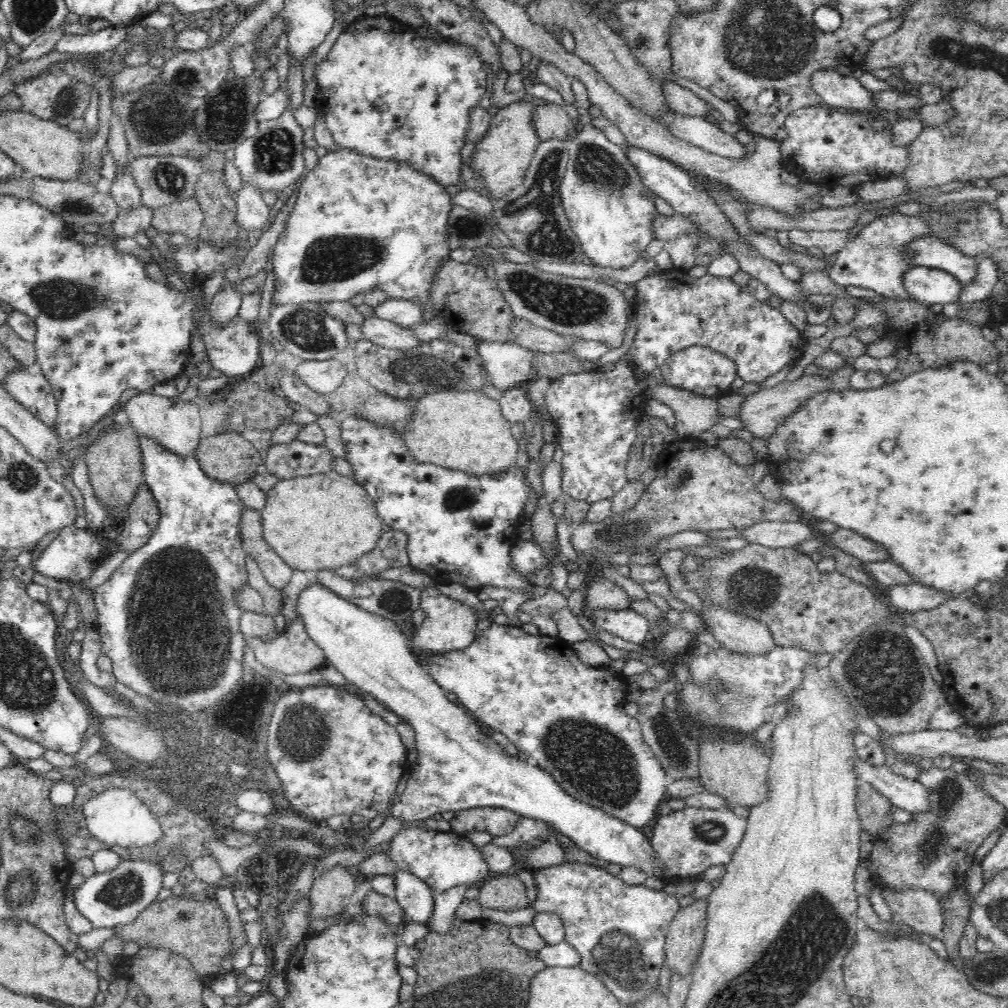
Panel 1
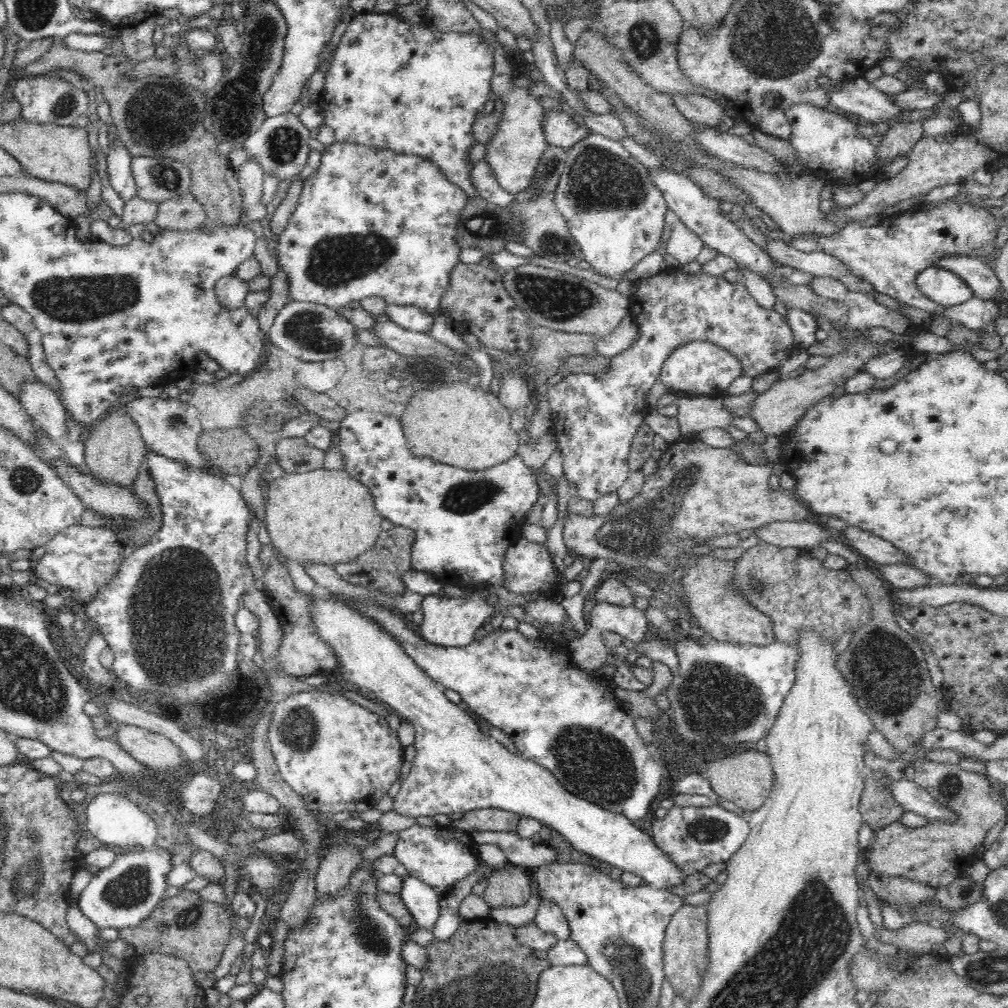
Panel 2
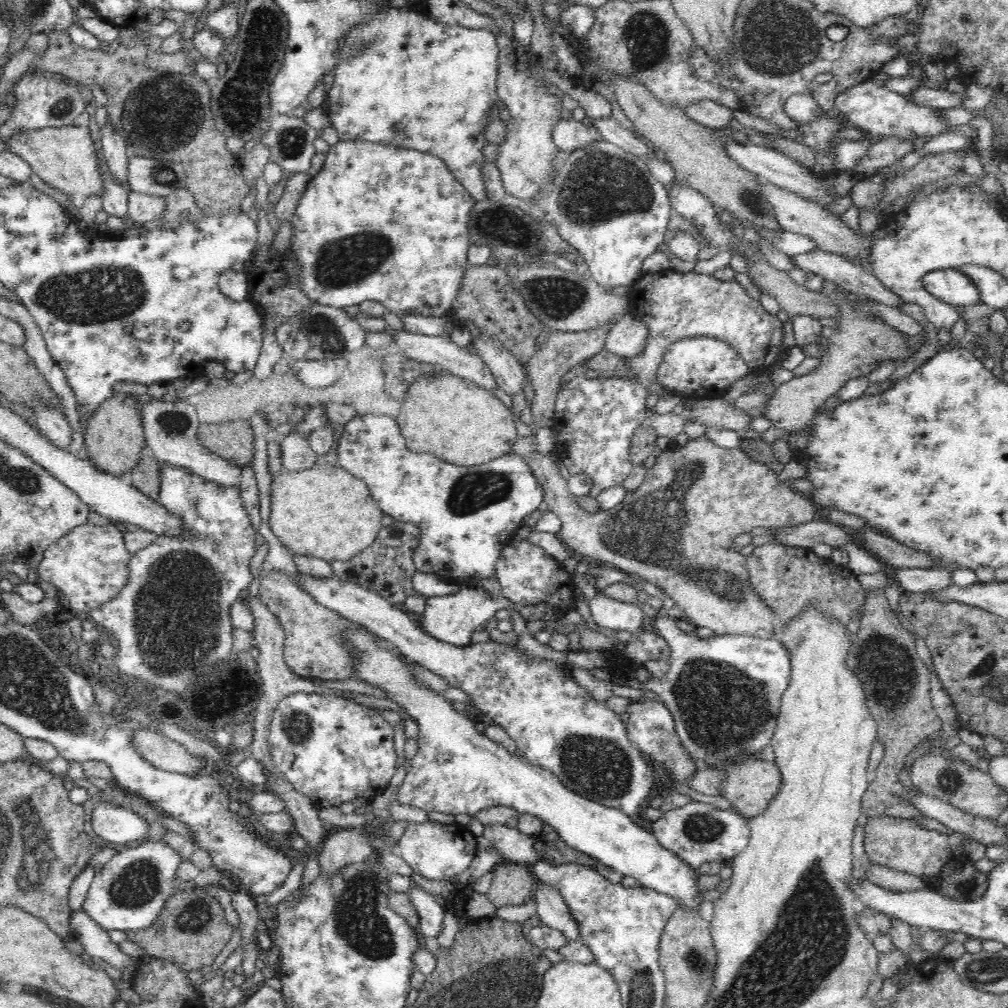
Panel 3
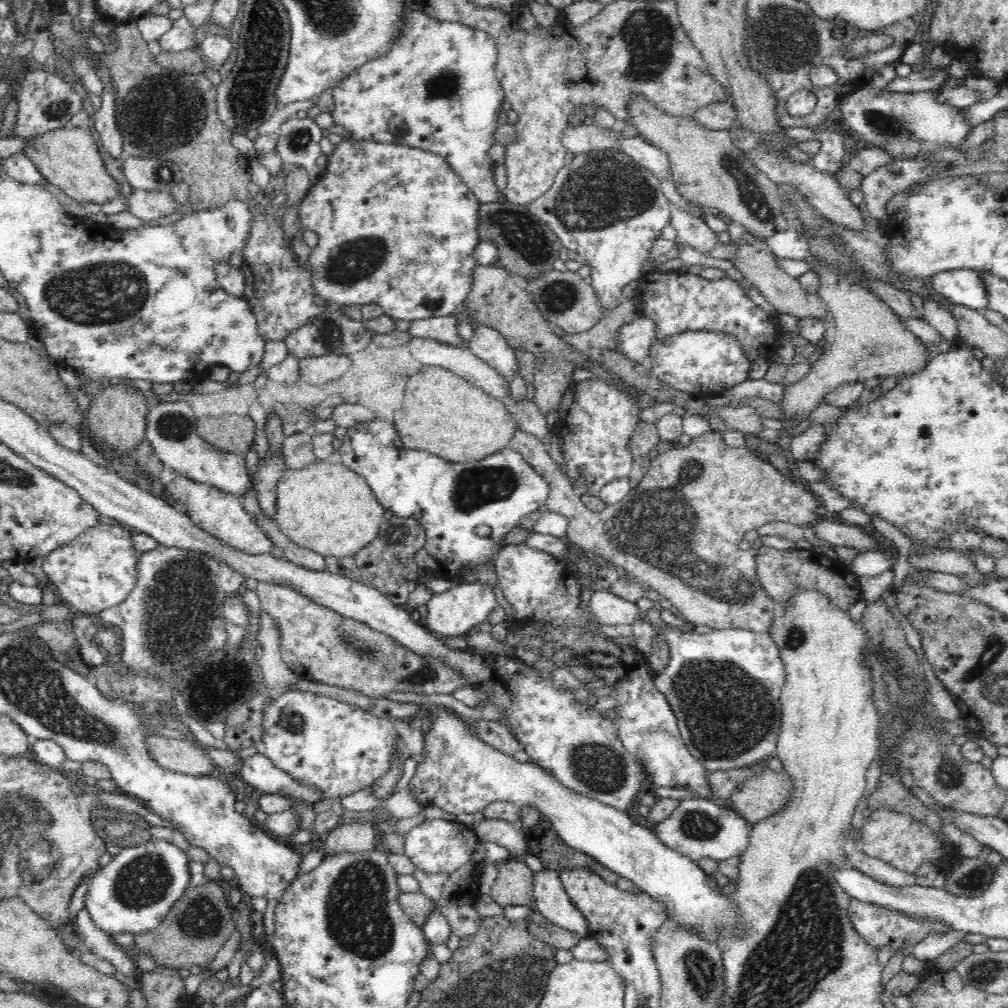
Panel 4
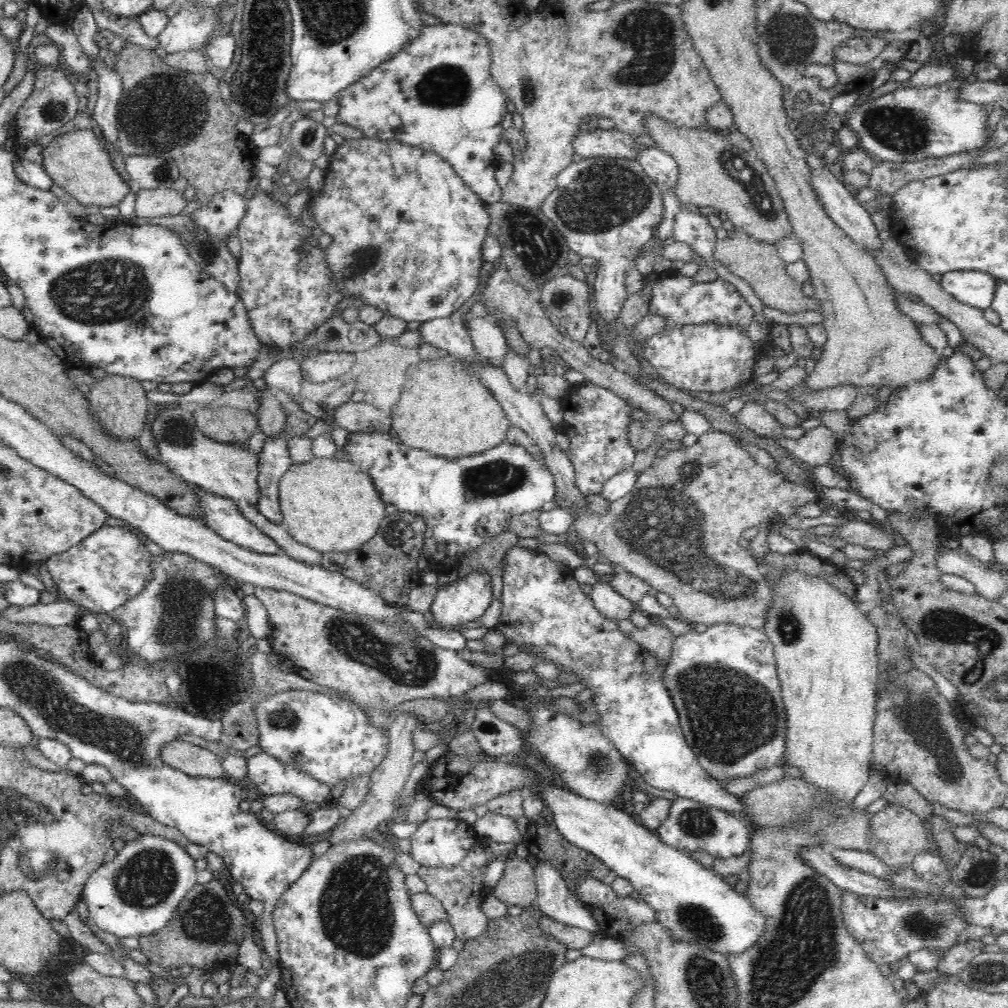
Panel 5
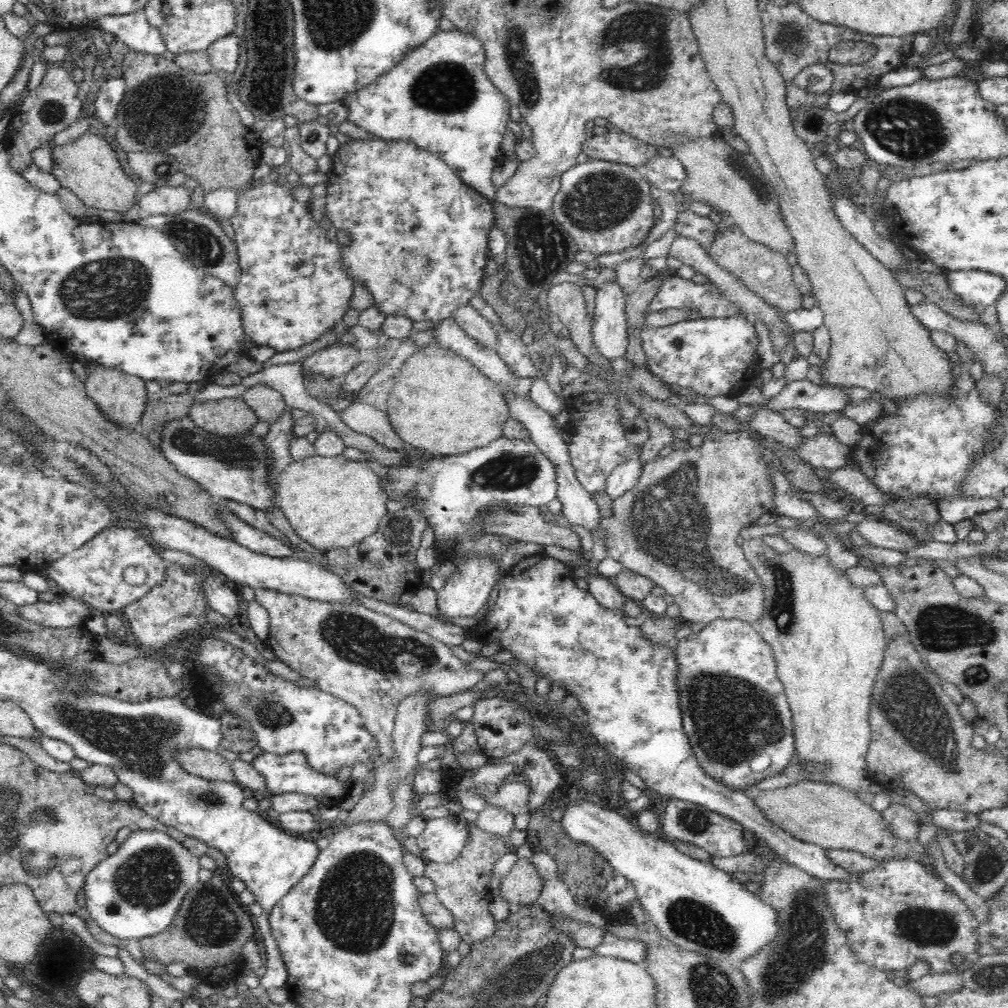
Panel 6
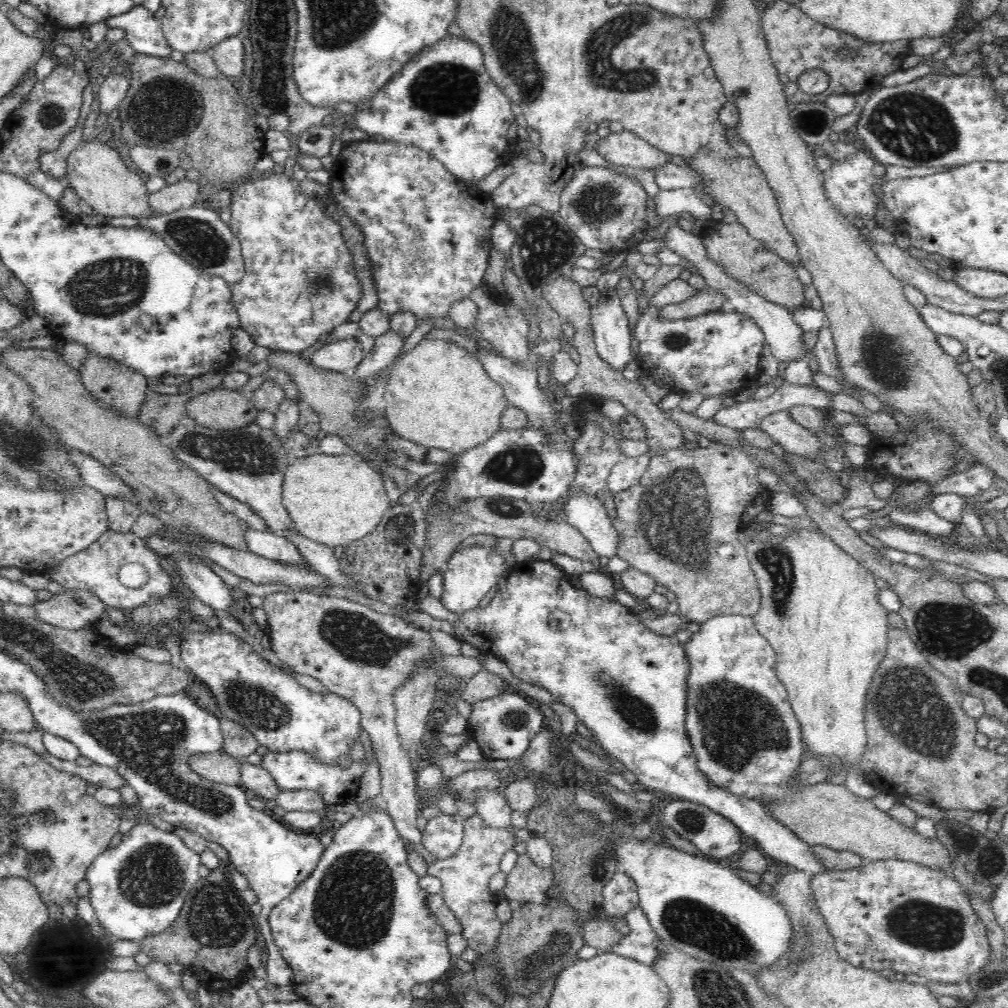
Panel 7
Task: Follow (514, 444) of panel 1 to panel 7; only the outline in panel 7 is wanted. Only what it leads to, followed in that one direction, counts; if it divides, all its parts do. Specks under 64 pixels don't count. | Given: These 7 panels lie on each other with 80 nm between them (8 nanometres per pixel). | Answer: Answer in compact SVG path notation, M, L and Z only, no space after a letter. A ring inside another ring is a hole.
M426 338L402 352L387 374L384 388L386 418L397 436L420 446L446 449L456 454L474 448L501 428L501 416L508 405L503 387L488 375L484 363L456 342Z

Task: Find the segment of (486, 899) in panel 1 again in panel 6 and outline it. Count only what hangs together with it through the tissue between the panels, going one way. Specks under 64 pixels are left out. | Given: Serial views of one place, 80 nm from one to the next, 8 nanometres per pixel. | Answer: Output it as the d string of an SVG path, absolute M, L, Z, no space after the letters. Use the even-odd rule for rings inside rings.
M518 858L508 875L501 879L499 889L508 903L532 905L536 904L543 890L543 879L530 859Z

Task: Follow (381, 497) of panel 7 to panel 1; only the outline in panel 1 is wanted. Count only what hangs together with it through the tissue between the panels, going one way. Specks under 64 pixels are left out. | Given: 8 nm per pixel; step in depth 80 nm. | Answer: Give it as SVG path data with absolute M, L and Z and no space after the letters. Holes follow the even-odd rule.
M336 471L297 476L288 480L280 479L278 484L267 492L266 504L261 512L261 523L264 541L276 551L284 563L310 576L321 570L334 571L342 565L351 565L364 556L364 553L372 552L383 534L383 522L374 499L352 477Z

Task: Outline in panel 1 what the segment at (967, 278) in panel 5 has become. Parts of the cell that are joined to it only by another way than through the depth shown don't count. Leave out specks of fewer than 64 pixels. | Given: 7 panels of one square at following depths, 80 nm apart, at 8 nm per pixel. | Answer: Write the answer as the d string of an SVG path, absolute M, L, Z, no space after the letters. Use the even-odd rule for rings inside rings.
M914 266L904 272L905 290L910 299L941 307L956 302L962 284L948 272L937 268Z

